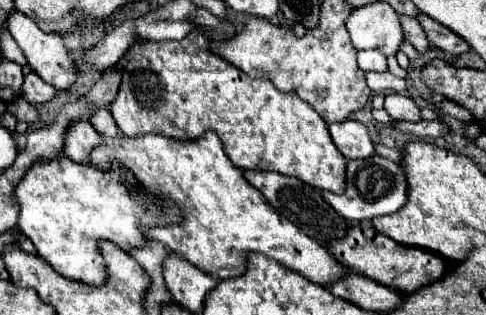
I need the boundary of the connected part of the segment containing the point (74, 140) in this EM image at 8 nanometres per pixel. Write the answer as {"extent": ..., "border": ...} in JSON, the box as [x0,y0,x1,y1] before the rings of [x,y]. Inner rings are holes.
{"extent":[65,122,101,164],"border":[[[75,122],[65,134],[65,156],[75,162],[91,164],[91,150],[97,148],[99,142],[101,136],[95,132],[91,122]]]}

